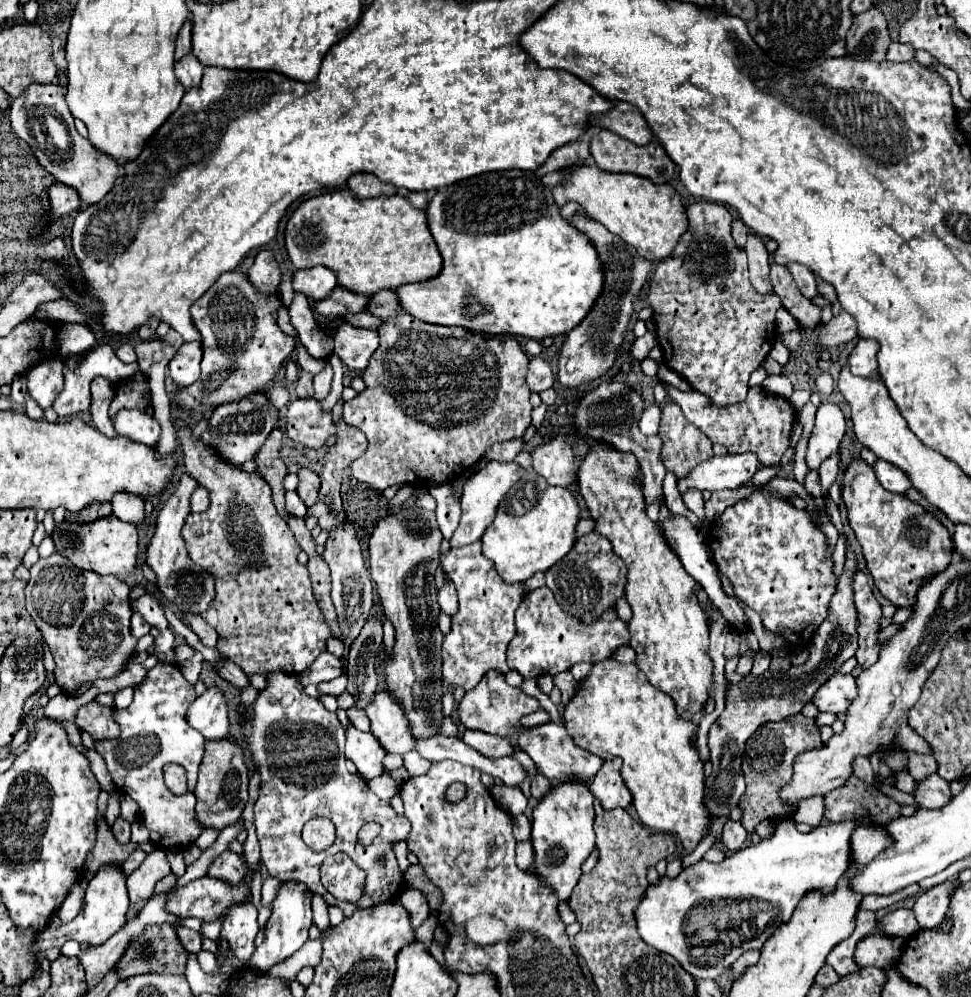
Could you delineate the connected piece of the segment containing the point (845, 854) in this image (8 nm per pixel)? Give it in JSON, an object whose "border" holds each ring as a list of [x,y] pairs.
{"border":[[[785,819],[777,825],[775,835],[761,839],[755,845],[731,853],[723,863],[697,861],[685,867],[675,879],[663,875],[655,885],[649,885],[635,909],[637,931],[641,939],[673,955],[695,979],[717,979],[731,969],[731,965],[749,949],[761,949],[769,935],[785,921],[789,921],[799,899],[811,891],[821,889],[823,893],[833,891],[837,879],[847,871],[849,865],[849,835],[853,821],[831,823],[813,827],[809,833],[799,833],[793,819]]]}

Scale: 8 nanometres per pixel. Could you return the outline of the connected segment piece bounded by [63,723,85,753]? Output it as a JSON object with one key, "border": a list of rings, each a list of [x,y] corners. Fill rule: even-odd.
{"border":[[[63,723],[63,727],[67,729],[67,735],[69,735],[69,743],[79,751],[79,753],[85,753],[83,749],[85,749],[85,745],[81,743],[81,733],[79,733],[79,729],[75,727],[75,725],[71,725],[71,723]]]}

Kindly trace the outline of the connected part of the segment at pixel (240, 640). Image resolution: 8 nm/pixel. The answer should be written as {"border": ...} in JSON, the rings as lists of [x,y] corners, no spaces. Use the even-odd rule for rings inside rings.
{"border":[[[181,427],[177,437],[183,443],[183,465],[187,473],[191,473],[201,487],[211,491],[209,509],[205,513],[191,513],[181,535],[185,539],[189,559],[215,579],[213,605],[209,605],[201,617],[217,631],[219,653],[227,655],[229,661],[239,665],[247,675],[267,675],[273,671],[301,675],[327,649],[325,643],[331,637],[331,627],[327,625],[313,595],[307,567],[297,561],[301,547],[297,545],[287,521],[277,513],[269,485],[257,473],[243,473],[239,467],[231,467],[217,459],[207,445],[199,439],[191,439],[191,431],[187,427]]]}

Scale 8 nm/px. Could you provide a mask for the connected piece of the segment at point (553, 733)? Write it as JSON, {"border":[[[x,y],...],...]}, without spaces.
{"border":[[[545,723],[545,725],[537,725],[537,727],[531,727],[529,731],[525,731],[521,737],[519,737],[519,745],[517,745],[521,751],[525,751],[537,765],[537,771],[541,775],[545,775],[549,781],[557,781],[557,783],[565,783],[565,781],[589,781],[595,777],[595,773],[599,771],[603,759],[577,747],[573,743],[573,739],[569,737],[567,729],[565,727],[559,727],[555,723]]]}

